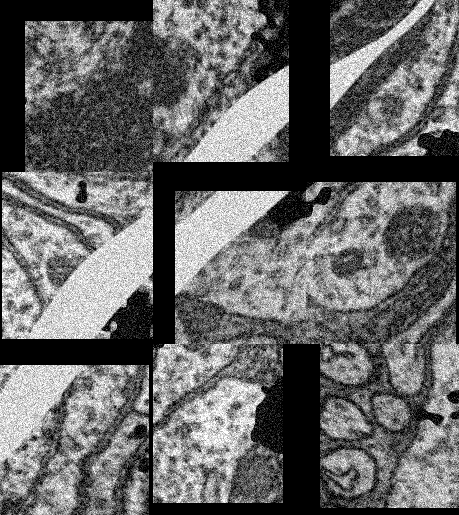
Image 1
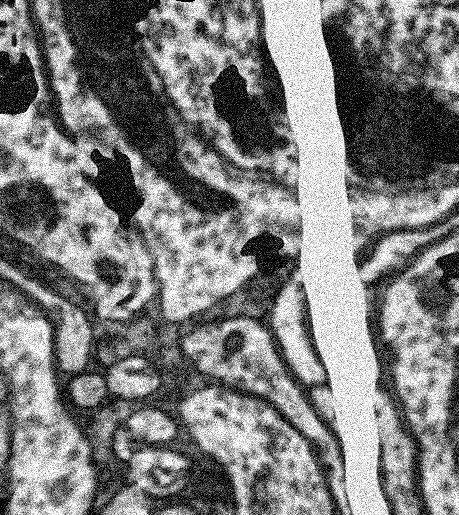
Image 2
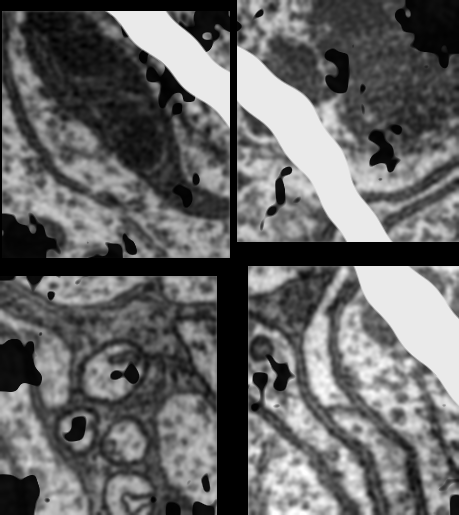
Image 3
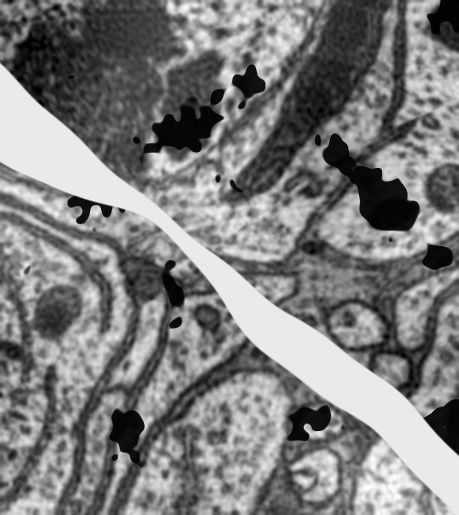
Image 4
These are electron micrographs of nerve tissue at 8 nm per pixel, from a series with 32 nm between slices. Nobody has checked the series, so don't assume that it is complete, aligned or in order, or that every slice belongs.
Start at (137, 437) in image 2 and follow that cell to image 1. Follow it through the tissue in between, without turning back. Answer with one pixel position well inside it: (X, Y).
(344, 419)

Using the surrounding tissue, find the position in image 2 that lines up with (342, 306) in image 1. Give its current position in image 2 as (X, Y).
(114, 314)

